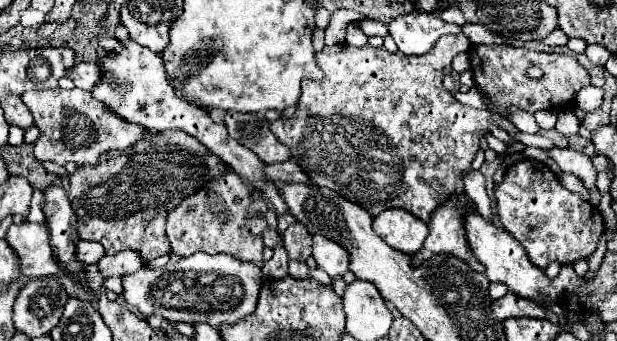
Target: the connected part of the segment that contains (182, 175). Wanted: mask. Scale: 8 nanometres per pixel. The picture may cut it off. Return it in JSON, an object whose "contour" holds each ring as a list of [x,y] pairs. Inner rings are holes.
{"contour":[[[164,130],[124,152],[104,154],[98,166],[78,166],[70,176],[68,198],[78,216],[78,238],[100,242],[106,254],[136,250],[146,260],[168,254],[166,214],[198,186],[230,170],[216,154],[182,130]]]}

